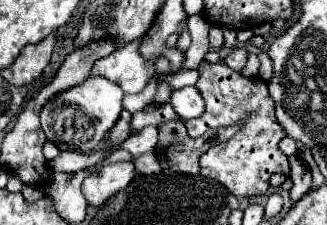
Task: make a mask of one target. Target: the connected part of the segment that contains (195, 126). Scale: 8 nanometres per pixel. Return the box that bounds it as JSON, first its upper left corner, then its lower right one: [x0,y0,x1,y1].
[185,61,289,199]

